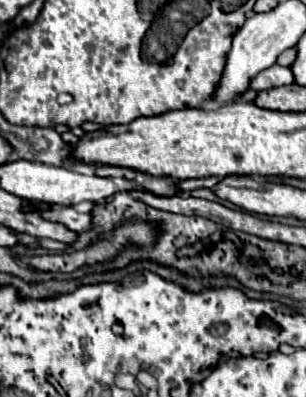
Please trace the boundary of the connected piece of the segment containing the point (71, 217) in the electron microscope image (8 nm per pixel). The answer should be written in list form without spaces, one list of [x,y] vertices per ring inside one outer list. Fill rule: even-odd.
[[[54,206],[52,210],[48,208],[48,220],[62,222],[70,230],[76,230],[76,232],[86,232],[86,230],[92,228],[92,214],[90,214],[90,210],[86,214],[82,214],[82,212],[74,210],[72,206],[68,206],[68,208]]]

